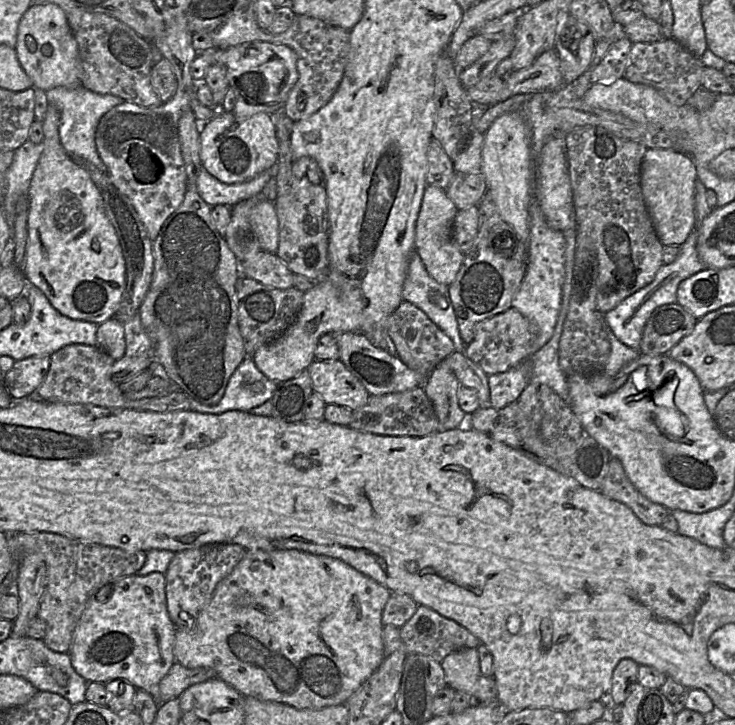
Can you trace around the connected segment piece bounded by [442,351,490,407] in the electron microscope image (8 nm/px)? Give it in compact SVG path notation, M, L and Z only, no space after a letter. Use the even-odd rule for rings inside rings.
M454 351L442 362L445 362L453 371L461 385L476 391L480 407L489 406L490 390L488 375L480 366L474 363L461 351Z

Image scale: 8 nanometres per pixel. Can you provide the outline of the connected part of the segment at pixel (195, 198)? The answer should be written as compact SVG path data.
M191 108L183 112L178 122L178 136L186 169L186 192L180 206L166 219L152 241L152 280L139 308L139 316L153 342L153 361L161 364L169 378L190 398L204 405L216 405L223 397L231 375L246 357L238 325L235 289L237 279L245 276L240 263L216 229L211 218L211 207L197 190L197 178L201 170L200 127Z

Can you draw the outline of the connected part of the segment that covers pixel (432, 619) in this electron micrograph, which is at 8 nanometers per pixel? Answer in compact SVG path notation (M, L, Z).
M423 605L417 606L413 616L399 628L399 632L407 654L422 654L440 664L450 653L462 648L477 648L480 644L478 638L466 628Z

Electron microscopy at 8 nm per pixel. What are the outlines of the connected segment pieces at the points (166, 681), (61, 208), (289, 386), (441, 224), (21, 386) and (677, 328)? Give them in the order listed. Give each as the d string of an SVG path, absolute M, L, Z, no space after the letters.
M174 662L166 676L159 683L159 703L164 703L178 696L189 686L205 682L216 677L210 668L186 668L178 662Z
M48 106L43 121L44 150L34 170L28 197L28 237L23 273L62 315L100 325L112 318L125 289L125 261L115 229L108 219L103 199L88 172L67 153L59 137L60 111Z
M303 370L294 378L280 383L272 398L271 416L289 423L304 420L306 403L313 393L313 384L308 370Z
M426 186L415 225L414 249L428 274L446 286L454 281L464 260L464 254L456 247L451 237L452 224L457 211L457 207L444 189Z
M27 357L15 361L13 367L3 375L3 384L14 400L36 395L36 389L42 384L50 368L50 357Z
M678 303L656 308L644 327L640 352L646 355L667 355L681 339L693 331L696 322L697 319Z

